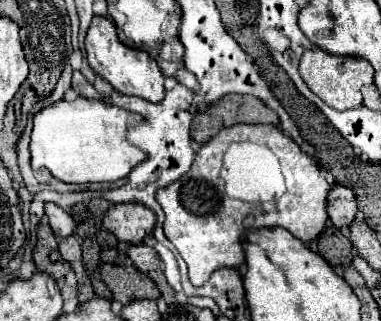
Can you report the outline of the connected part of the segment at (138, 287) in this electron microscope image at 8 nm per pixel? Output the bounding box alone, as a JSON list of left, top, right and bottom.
[100,265,160,305]

